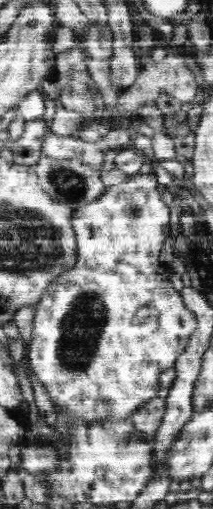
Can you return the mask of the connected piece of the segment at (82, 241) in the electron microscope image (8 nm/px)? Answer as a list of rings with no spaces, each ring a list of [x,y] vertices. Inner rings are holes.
[[[154,172],[149,174],[135,174],[127,182],[121,182],[108,187],[102,196],[96,200],[82,205],[82,208],[74,211],[71,218],[71,227],[75,232],[77,242],[78,260],[72,270],[66,271],[57,281],[46,288],[40,301],[35,307],[35,317],[33,321],[33,332],[29,345],[29,360],[33,374],[44,385],[48,397],[56,405],[66,405],[65,412],[70,416],[81,417],[81,420],[106,420],[107,417],[113,417],[114,420],[124,420],[131,417],[136,410],[142,408],[148,401],[158,397],[160,388],[160,374],[164,370],[170,370],[176,364],[178,356],[184,352],[189,336],[192,336],[197,328],[197,318],[192,311],[186,307],[181,296],[181,292],[173,288],[171,277],[173,274],[162,272],[162,263],[159,260],[162,252],[162,244],[168,238],[170,233],[170,209],[168,206],[161,205],[162,197],[158,192],[158,181]]]

